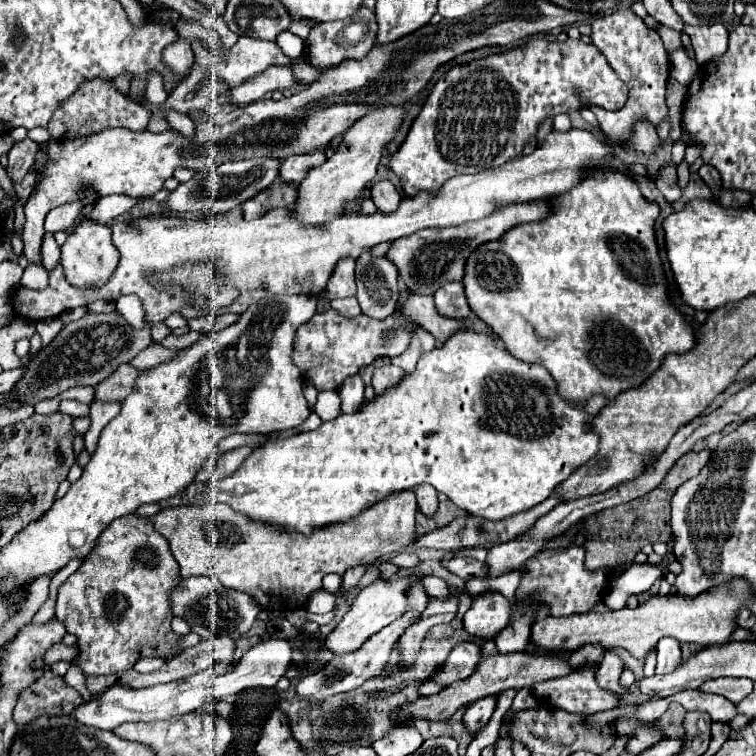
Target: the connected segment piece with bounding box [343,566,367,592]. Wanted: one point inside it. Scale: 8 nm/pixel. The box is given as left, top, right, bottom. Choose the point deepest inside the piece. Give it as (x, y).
(353, 575)

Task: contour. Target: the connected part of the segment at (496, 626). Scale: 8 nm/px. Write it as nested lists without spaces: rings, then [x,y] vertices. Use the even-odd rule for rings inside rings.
[[[487,592],[473,598],[465,614],[465,630],[477,636],[493,636],[509,624],[511,602],[499,592]]]

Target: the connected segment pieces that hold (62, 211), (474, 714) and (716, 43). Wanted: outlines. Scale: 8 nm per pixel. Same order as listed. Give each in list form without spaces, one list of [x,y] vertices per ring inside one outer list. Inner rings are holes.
[[[69,202],[69,204],[53,208],[49,212],[49,216],[45,218],[45,230],[53,232],[53,234],[59,230],[67,230],[81,210],[83,210],[81,202]]]
[[[493,696],[475,700],[473,704],[467,706],[467,710],[463,714],[463,724],[471,734],[477,734],[481,728],[487,726],[493,712],[495,712],[495,698]]]
[[[713,24],[705,28],[697,26],[685,26],[685,34],[689,34],[693,50],[695,50],[695,60],[697,64],[705,64],[727,50],[727,28],[723,24]]]

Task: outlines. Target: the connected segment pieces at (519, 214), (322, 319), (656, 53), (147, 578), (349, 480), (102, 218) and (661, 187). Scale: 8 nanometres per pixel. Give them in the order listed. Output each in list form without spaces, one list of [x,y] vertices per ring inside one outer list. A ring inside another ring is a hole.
[[[545,200],[525,202],[525,204],[509,204],[505,208],[499,208],[493,214],[489,214],[489,216],[485,216],[481,220],[469,222],[469,224],[459,224],[459,226],[449,226],[449,228],[425,228],[421,232],[403,236],[401,240],[395,240],[391,244],[385,258],[393,260],[397,272],[403,278],[409,292],[423,294],[423,296],[433,296],[435,290],[441,288],[441,284],[461,282],[467,256],[477,246],[481,246],[481,244],[485,244],[489,240],[501,238],[515,224],[541,220],[547,214],[549,214],[549,204]]]
[[[335,310],[317,312],[309,322],[301,324],[295,334],[291,360],[301,370],[301,376],[311,380],[319,392],[337,390],[347,376],[357,374],[363,366],[371,364],[379,356],[399,356],[405,352],[411,340],[413,324],[407,324],[405,318],[395,312],[385,320],[375,320],[365,314],[357,318],[345,318]]]
[[[617,8],[605,16],[593,16],[591,40],[593,46],[597,46],[599,52],[607,58],[615,74],[629,86],[629,100],[617,112],[609,112],[595,104],[591,104],[589,110],[597,116],[599,130],[607,136],[611,144],[627,144],[631,140],[633,126],[641,122],[641,118],[649,124],[655,124],[655,128],[667,118],[669,110],[665,104],[665,88],[669,78],[669,54],[657,30],[645,26],[645,22],[629,8]]]
[[[133,514],[109,524],[97,542],[93,556],[89,556],[81,568],[61,584],[57,598],[55,614],[65,622],[67,632],[75,634],[79,640],[81,654],[75,662],[83,668],[85,676],[129,670],[141,656],[159,656],[163,660],[173,658],[173,648],[177,646],[179,636],[171,630],[169,590],[177,586],[177,580],[181,580],[179,564],[169,550],[169,542],[151,528],[149,518]]]
[[[457,330],[445,344],[421,356],[413,374],[405,374],[397,386],[365,402],[361,410],[339,414],[315,430],[277,438],[253,450],[233,476],[211,484],[209,496],[253,520],[309,534],[315,528],[347,522],[393,492],[431,484],[465,512],[495,522],[541,504],[575,468],[597,454],[599,436],[591,428],[593,418],[595,414],[587,414],[583,404],[561,398],[557,382],[539,364],[517,360],[487,334]]]
[[[113,194],[113,196],[103,196],[95,208],[89,212],[89,220],[95,222],[103,222],[103,224],[111,224],[113,218],[125,214],[129,208],[133,208],[141,198],[127,198],[121,194]]]
[[[671,162],[661,168],[659,178],[655,180],[655,186],[665,196],[665,200],[669,204],[673,204],[673,202],[677,202],[681,198],[681,188],[677,186],[677,168]]]

